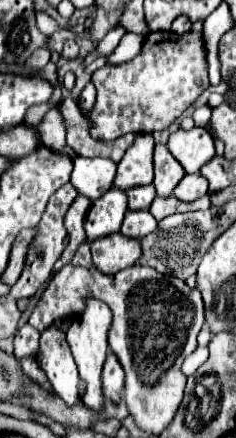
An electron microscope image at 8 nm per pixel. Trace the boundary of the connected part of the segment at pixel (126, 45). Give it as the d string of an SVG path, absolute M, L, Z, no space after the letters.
M125 33L119 47L115 49L113 55L109 55L109 63L111 65L119 65L123 61L129 61L133 59L139 51L141 51L141 45L143 45L143 35L137 35L137 33Z

